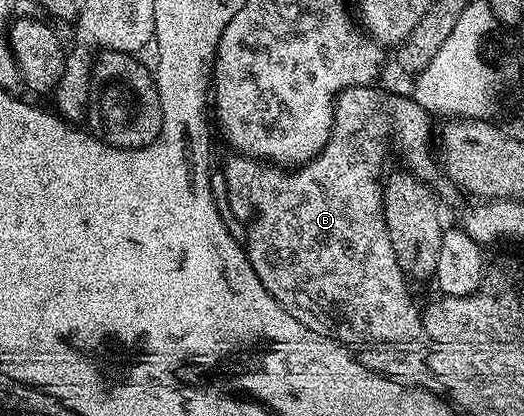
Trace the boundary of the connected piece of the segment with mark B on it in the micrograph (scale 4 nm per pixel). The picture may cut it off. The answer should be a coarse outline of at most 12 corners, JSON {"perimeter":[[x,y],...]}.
{"perimeter":[[354,86],[325,148],[232,153],[269,296],[365,368],[429,374],[383,161],[427,176],[428,110]]}

